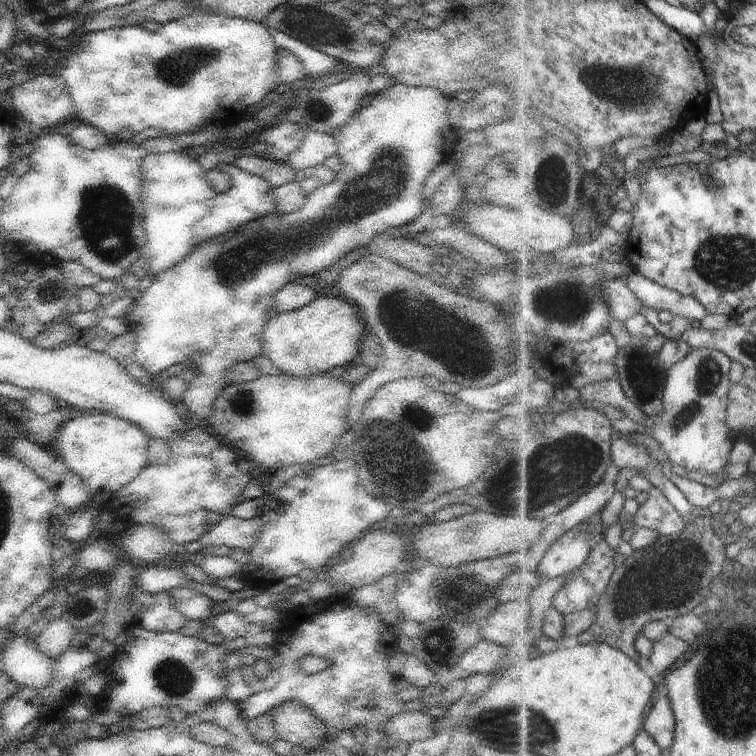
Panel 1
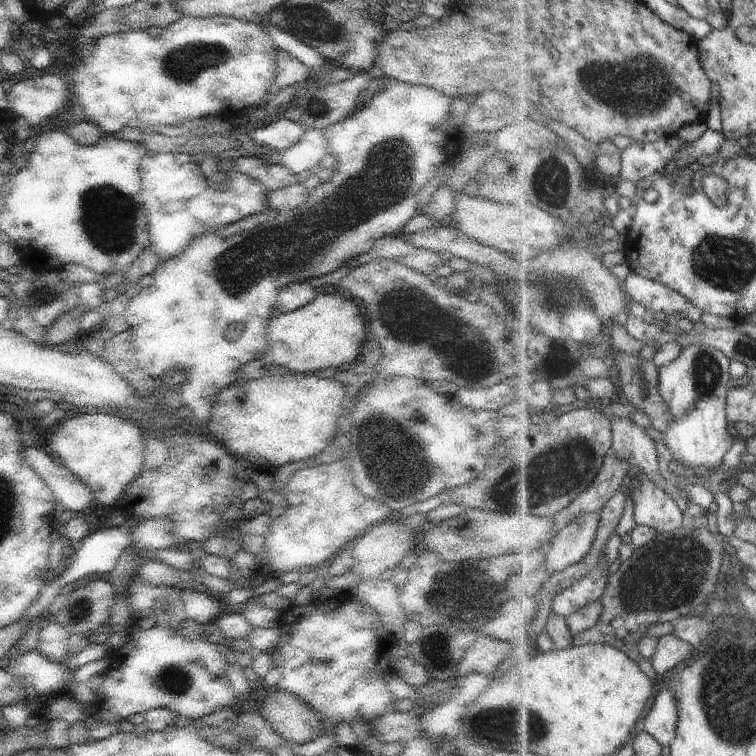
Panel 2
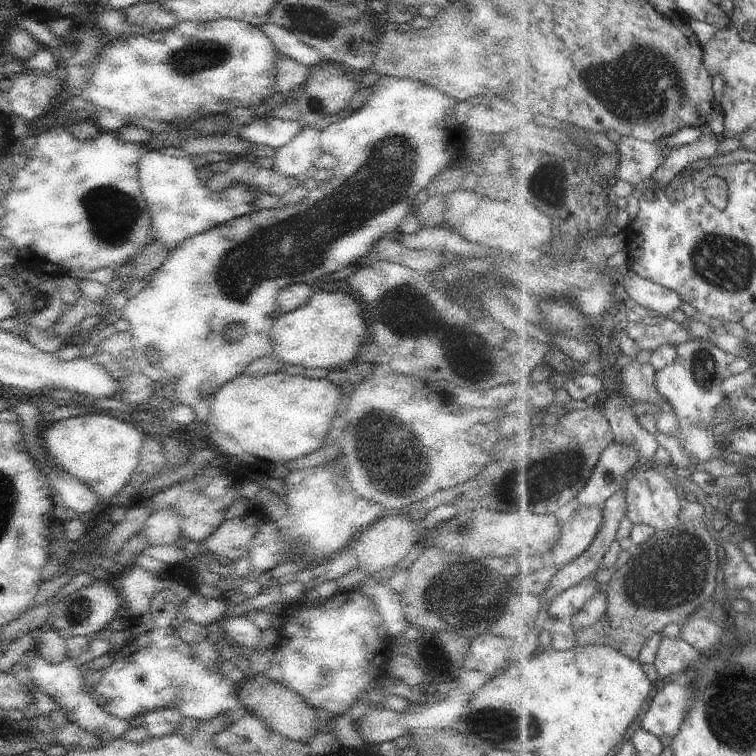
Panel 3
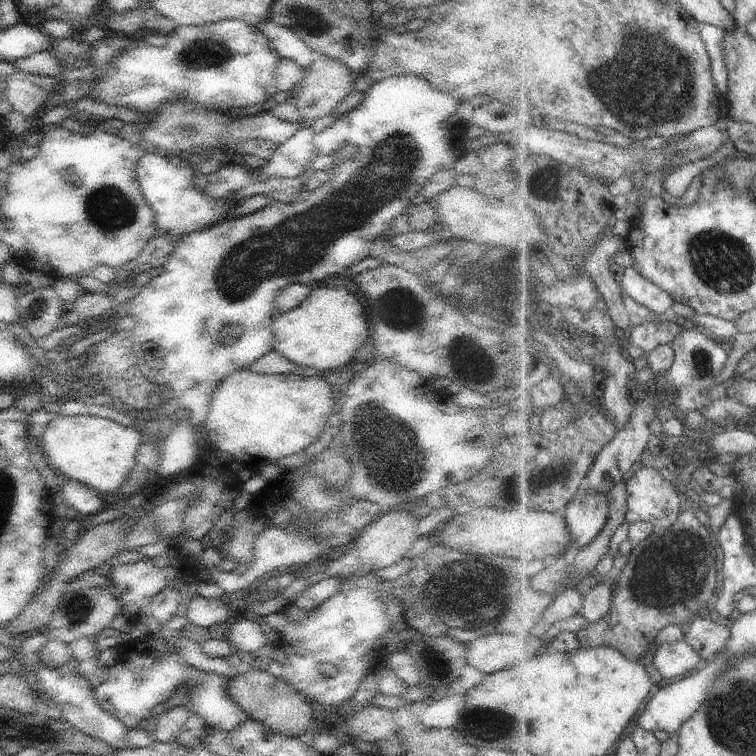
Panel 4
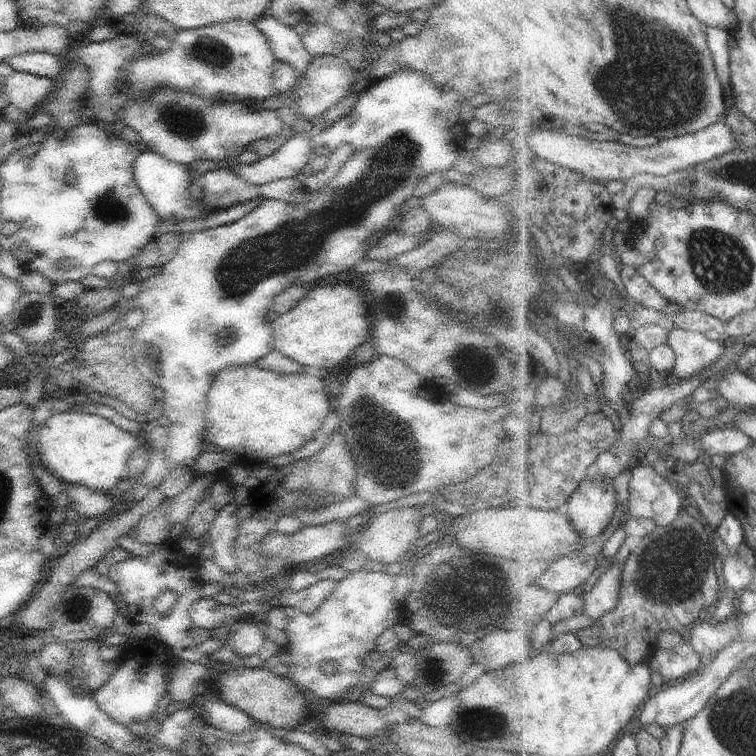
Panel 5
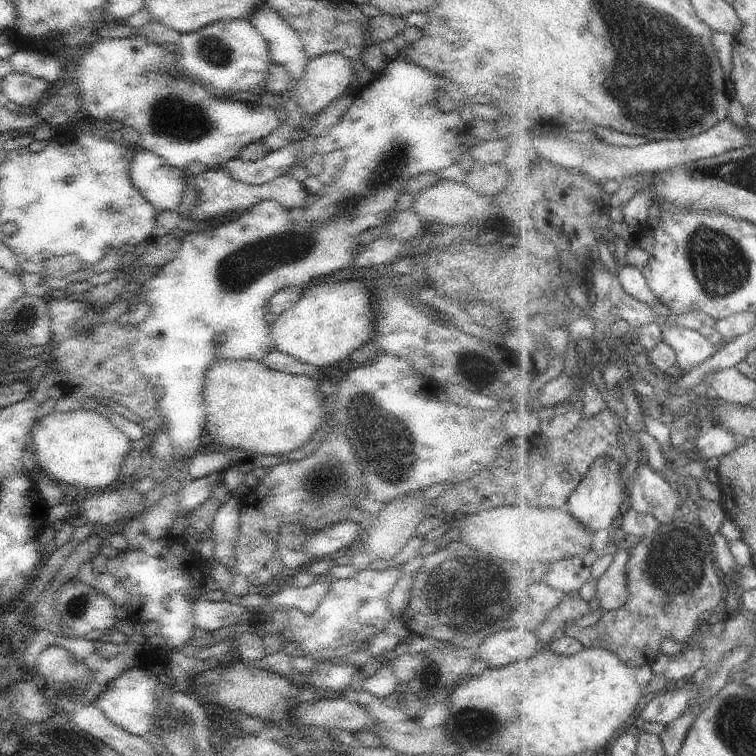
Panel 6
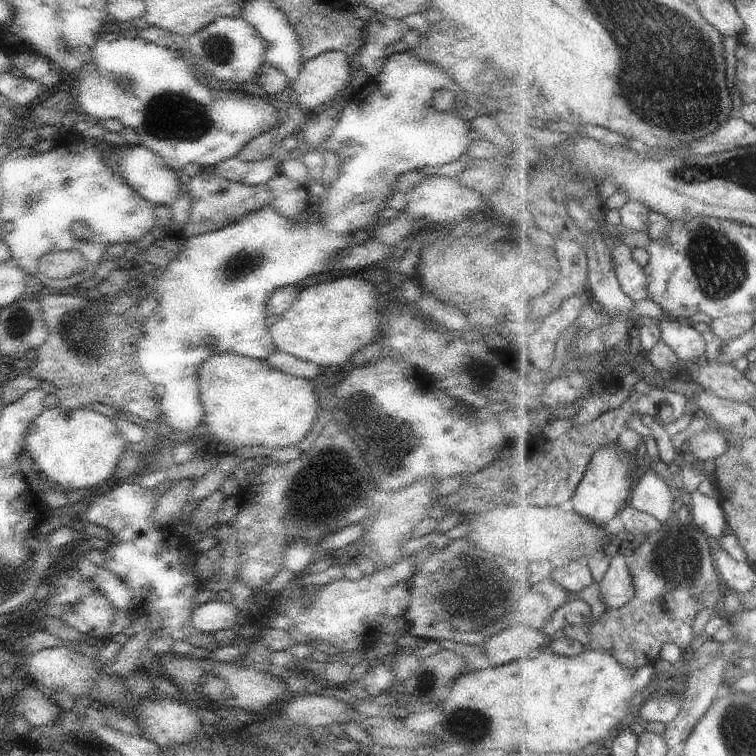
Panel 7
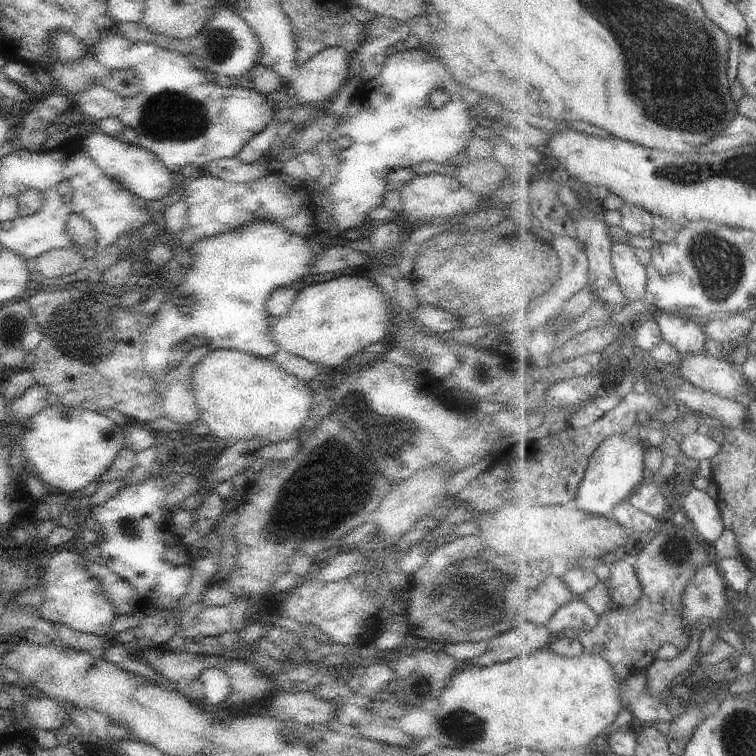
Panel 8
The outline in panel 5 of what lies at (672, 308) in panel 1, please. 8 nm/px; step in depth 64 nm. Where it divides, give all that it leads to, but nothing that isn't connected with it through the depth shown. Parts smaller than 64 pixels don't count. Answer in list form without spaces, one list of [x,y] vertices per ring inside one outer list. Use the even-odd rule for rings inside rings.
[[[623,266],[620,277],[627,297],[637,304],[662,311],[669,302],[639,272],[631,266]]]

